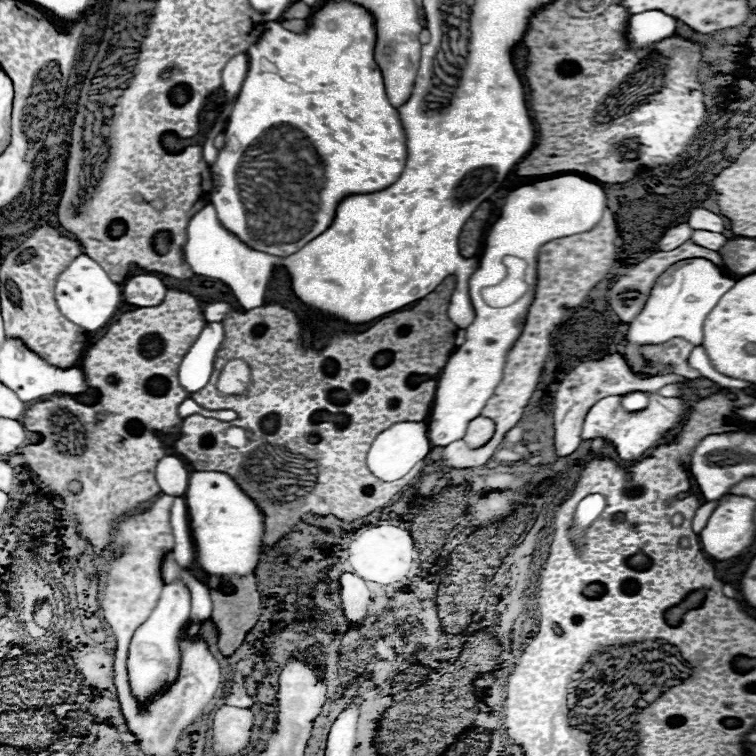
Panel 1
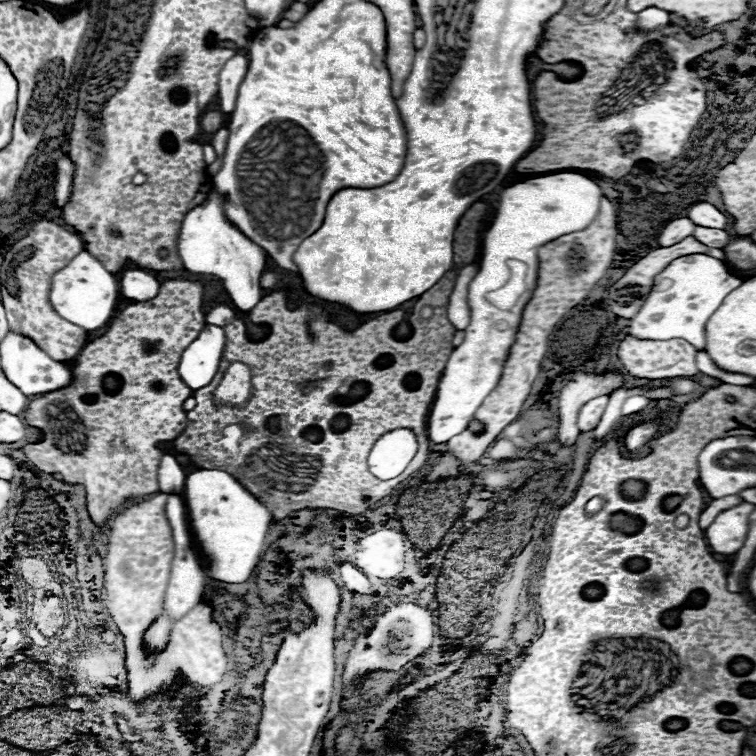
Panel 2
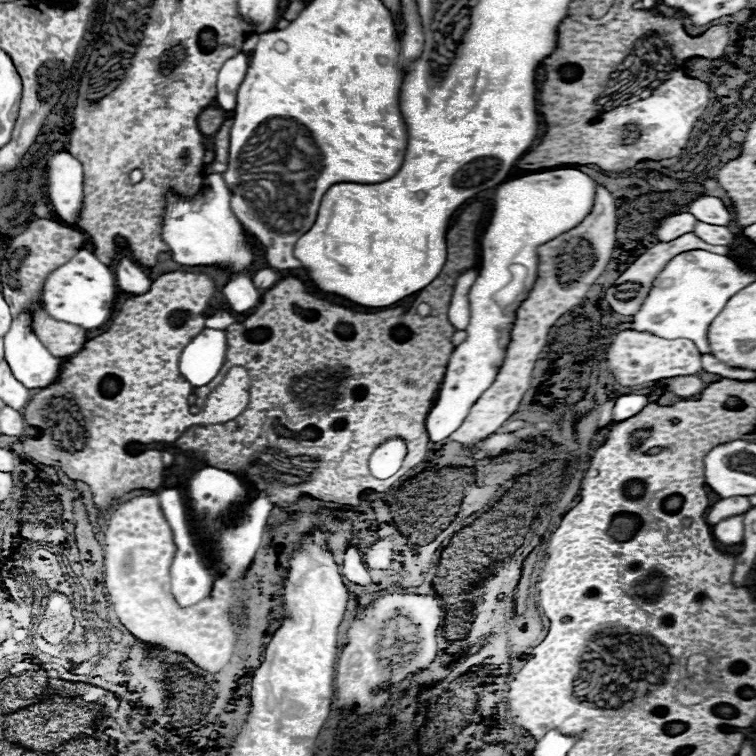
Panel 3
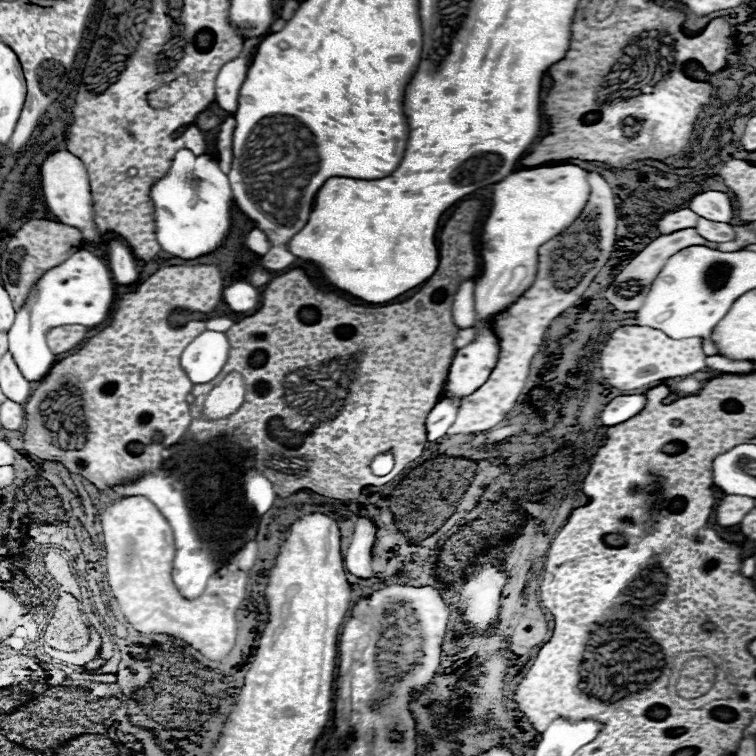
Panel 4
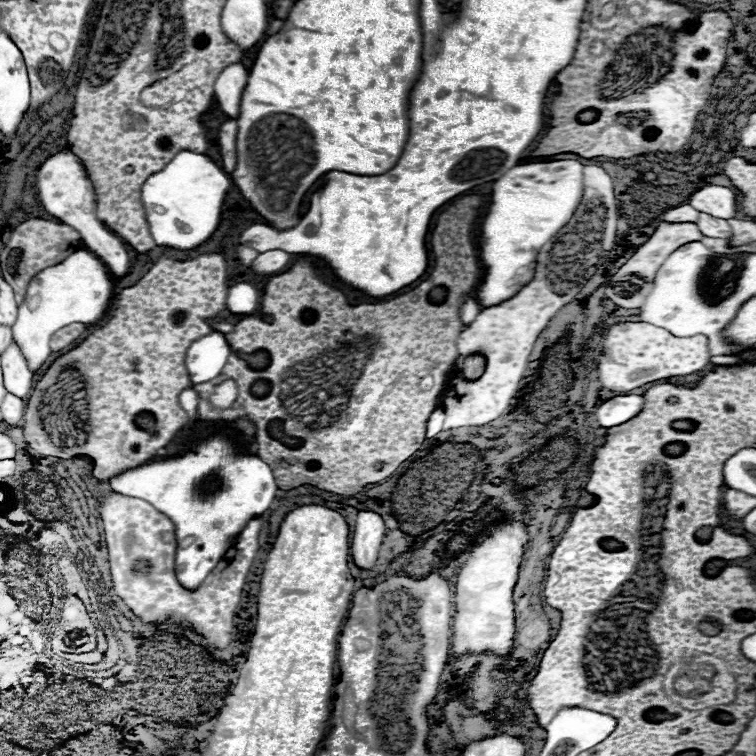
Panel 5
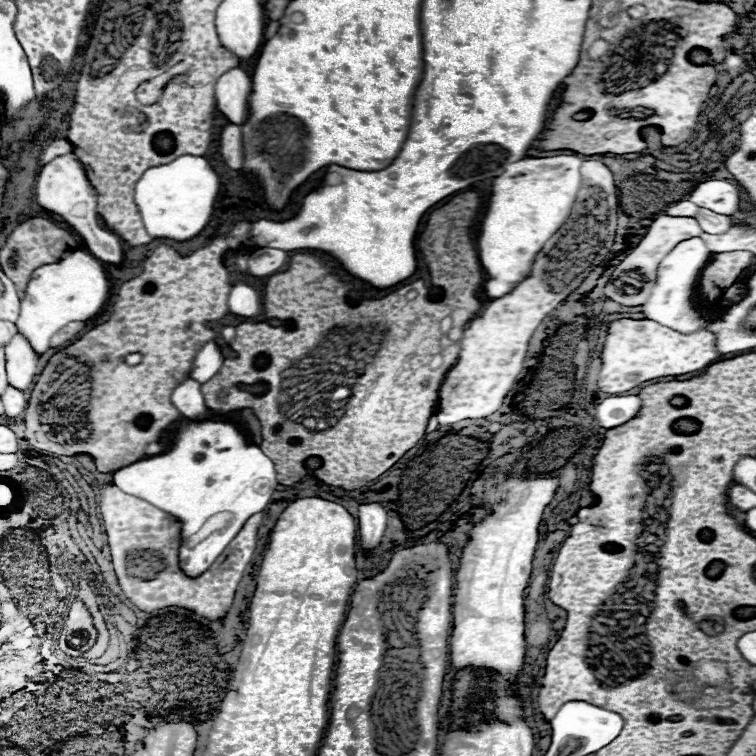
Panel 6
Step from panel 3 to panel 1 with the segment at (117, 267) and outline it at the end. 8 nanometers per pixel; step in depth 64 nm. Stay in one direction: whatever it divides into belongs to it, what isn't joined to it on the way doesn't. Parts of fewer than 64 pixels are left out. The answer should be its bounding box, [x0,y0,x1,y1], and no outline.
[122,274,166,308]

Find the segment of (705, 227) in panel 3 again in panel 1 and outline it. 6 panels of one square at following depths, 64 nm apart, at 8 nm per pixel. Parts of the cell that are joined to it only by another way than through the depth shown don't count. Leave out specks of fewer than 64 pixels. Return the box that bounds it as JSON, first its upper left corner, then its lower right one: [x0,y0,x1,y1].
[690,230,728,250]

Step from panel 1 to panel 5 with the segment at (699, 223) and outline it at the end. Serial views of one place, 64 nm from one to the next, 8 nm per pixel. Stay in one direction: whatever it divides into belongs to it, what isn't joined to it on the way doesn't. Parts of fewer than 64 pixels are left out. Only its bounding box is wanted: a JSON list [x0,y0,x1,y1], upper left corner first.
[690,186,736,220]

